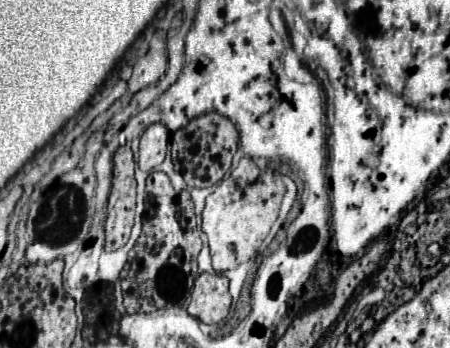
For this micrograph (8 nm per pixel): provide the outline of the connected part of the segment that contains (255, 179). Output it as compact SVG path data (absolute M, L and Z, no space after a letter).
M242 158L238 168L230 172L230 176L224 178L206 198L206 206L202 210L202 232L208 236L212 268L218 274L248 262L256 254L278 218L282 196L284 182L276 174L270 170L258 170L252 158Z

